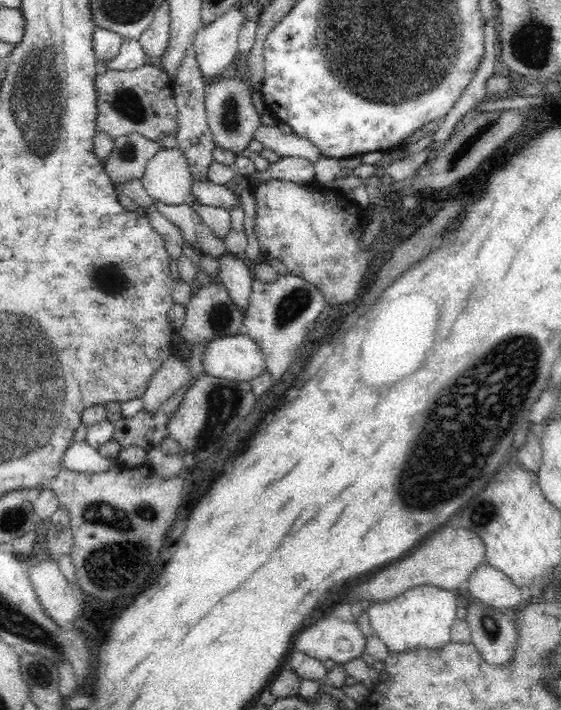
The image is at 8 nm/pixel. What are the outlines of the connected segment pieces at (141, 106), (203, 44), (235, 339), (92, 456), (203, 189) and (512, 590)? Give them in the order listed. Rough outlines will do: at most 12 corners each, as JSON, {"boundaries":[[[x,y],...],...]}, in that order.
{"boundaries":[[[155,62],[98,71],[96,132],[177,134],[168,75]],[[234,5],[197,32],[202,81],[218,80],[237,56],[244,11]],[[247,334],[211,340],[203,367],[242,382],[267,370]],[[86,441],[70,443],[62,468],[104,472],[112,465]],[[208,178],[193,180],[192,200],[202,206],[234,209],[232,189]],[[484,562],[466,587],[478,601],[513,612],[523,604],[520,589]]]}

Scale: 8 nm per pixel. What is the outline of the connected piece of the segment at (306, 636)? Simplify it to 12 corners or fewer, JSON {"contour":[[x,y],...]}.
{"contour":[[325,617],[292,643],[314,660],[344,664],[362,655],[354,622]]}

